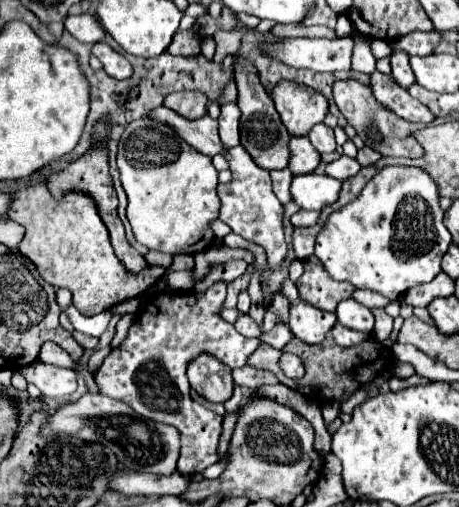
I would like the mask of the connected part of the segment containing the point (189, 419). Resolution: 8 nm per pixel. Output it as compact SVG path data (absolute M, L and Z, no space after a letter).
M214 283L204 293L192 291L160 291L142 299L142 309L128 331L124 343L114 349L100 371L96 383L100 393L128 403L138 415L160 423L174 425L180 431L182 451L178 471L184 475L202 473L220 459L218 441L222 433L222 415L208 411L192 401L188 391L186 367L198 355L208 353L231 369L240 368L248 355L260 345L260 339L242 337L232 323L220 317L226 299L226 285Z

